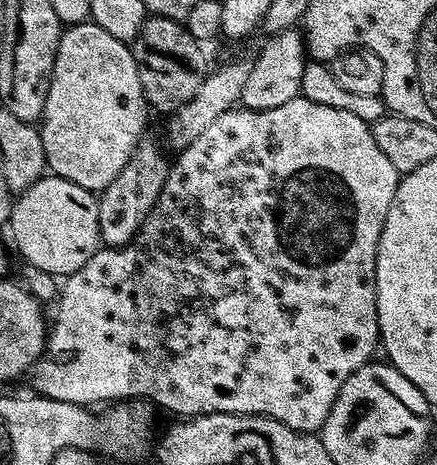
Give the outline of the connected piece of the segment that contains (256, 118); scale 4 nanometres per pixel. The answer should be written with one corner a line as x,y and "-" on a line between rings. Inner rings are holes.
299,97
299,98
297,98
297,99
293,99
293,100
292,100
292,101
288,101
288,102
287,102
287,103
285,103
285,104
284,104
284,105
280,105
280,106
279,106
279,107
277,107
277,108
276,108
276,109
268,109
268,110
267,110
267,111
247,111
247,110
245,110
245,109
235,109
235,110
233,110
233,111
229,111
229,112
228,112
228,113
224,113
224,117
216,117
216,121
215,121
215,123
213,123
213,124
212,124
212,125
211,125
211,127
209,127
209,129
204,129
204,133
200,133
200,137
196,137
196,141
192,141
192,145
188,145
188,146
187,146
187,147
185,147
185,149
184,149
184,150
182,150
182,151
179,151
179,152
177,152
177,155
176,155
176,158
175,158
175,159
178,159
178,160
176,160
176,161
175,161
175,160
173,160
173,163
172,163
172,166
171,166
171,168
170,168
170,172
168,172
168,173
167,173
167,175
166,175
166,184
165,184
165,185
164,185
164,189
163,189
163,190
162,190
162,192
161,192
161,193
159,193
159,194
158,194
158,204
156,204
156,206
155,206
155,207
154,207
154,209
153,209
153,211
151,211
151,213
150,213
150,216
149,216
149,217
147,217
147,219
146,219
146,220
144,220
144,222
143,222
143,223
142,223
142,227
141,227
141,228
140,228
140,229
139,229
139,230
138,230
138,232
136,232
136,233
135,233
135,235
134,235
134,238
133,238
133,239
131,239
131,240
130,240
130,242
128,242
128,243
125,243
125,245
124,245
124,246
123,246
123,247
107,247
107,246
103,246
103,247
102,247
102,248
101,248
101,249
98,249
98,250
96,250
96,251
95,251
95,252
94,252
94,254
93,254
93,255
91,255
91,256
90,256
90,258
89,258
89,259
88,259
88,260
87,260
87,262
86,262
86,263
84,263
84,264
82,264
82,265
80,265
80,267
79,267
79,268
78,268
78,269
76,269
76,270
75,270
75,271
74,271
74,272
72,272
72,273
70,273
70,274
69,274
69,275
67,275
67,276
65,276
65,279
64,279
64,282
63,282
63,283
66,283
66,284
64,284
64,285
63,285
63,287
62,287
62,292
60,292
60,293
59,293
59,295
58,295
58,312
56,312
56,313
55,313
55,315
54,315
54,323
53,323
53,319
52,319
52,326
51,326
51,327
50,327
50,328
49,328
49,331
48,331
48,353
46,353
46,354
43,354
43,356
42,356
42,358
41,358
41,359
39,359
39,360
38,360
38,362
37,362
37,363
35,363
35,364
34,364
34,366
33,366
33,368
32,368
32,376
33,376
33,375
34,375
34,387
33,387
33,390
34,390
34,391
35,391
35,392
37,392
37,394
39,394
39,395
45,395
45,396
46,396
46,398
48,398
48,399
55,399
55,400
56,400
56,401
64,401
64,402
65,402
65,403
75,403
75,404
76,404
76,405
80,405
80,406
81,406
81,407
90,407
90,406
91,406
91,405
102,405
102,404
105,404
105,403
106,403
106,402
107,402
107,401
149,401
149,402
150,402
150,403
151,403
151,404
153,404
153,406
154,406
154,407
155,407
155,408
158,408
158,409
161,409
161,407
163,407
163,409
164,409
164,410
166,410
166,411
171,411
171,413
172,413
172,414
174,414
174,415
172,415
172,416
174,416
174,417
189,417
189,416
192,416
192,415
207,415
207,414
208,414
208,413
228,413
228,414
229,414
229,415
266,415
266,416
267,416
267,417
268,417
268,418
269,418
269,419
275,419
275,420
276,420
276,421
280,421
280,422
281,422
281,423
283,423
283,424
284,424
284,425
288,425
288,426
289,426
289,427
291,427
291,428
292,428
292,429
296,429
296,430
297,430
297,431
308,431
308,432
311,432
311,433
318,433
318,432
321,432
321,429
322,429
322,426
323,426
323,425
324,425
324,421
325,421
325,420
326,420
326,418
327,418
327,417
328,417
328,413
329,413
329,412
330,412
330,410
331,410
331,409
332,409
332,405
333,405
333,404
334,404
334,402
335,402
335,401
336,401
336,397
337,397
337,396
338,396
338,394
339,394
339,393
340,393
340,389
341,389
341,388
342,388
342,386
343,386
343,385
344,385
344,381
348,381
348,377
352,377
352,373
356,373
356,369
360,369
360,368
361,368
361,367
363,367
363,365
365,365
365,363
368,363
368,362
371,362
371,360
373,360
373,359
374,359
374,358
375,358
375,355
374,355
374,350
375,350
375,351
376,351
376,352
377,352
377,351
378,351
378,350
379,350
379,347
380,347
380,336
379,336
379,334
378,334
378,290
377,290
377,289
376,289
376,265
377,265
377,264
378,264
378,239
379,239
379,238
380,238
380,236
382,236
382,230
383,230
383,229
384,229
384,225
385,225
385,224
386,224
386,219
387,219
387,218
388,218
388,217
389,217
389,215
390,215
390,206
391,206
391,205
392,205
392,204
393,204
393,203
394,203
394,194
396,194
396,192
398,192
398,184
399,184
399,182
400,182
400,176
399,176
399,173
398,173
398,170
397,170
397,169
396,169
396,165
392,165
392,161
388,161
388,157
384,157
384,153
380,153
380,145
376,145
376,137
375,137
375,136
374,136
374,132
373,132
373,130
372,130
372,127
371,127
371,124
369,124
369,123
365,123
365,122
364,122
364,121
360,121
360,117
356,117
356,113
348,113
348,109
332,109
332,105
316,105
316,101
308,101
308,100
307,100
307,99
303,99
303,98
301,98
301,97

